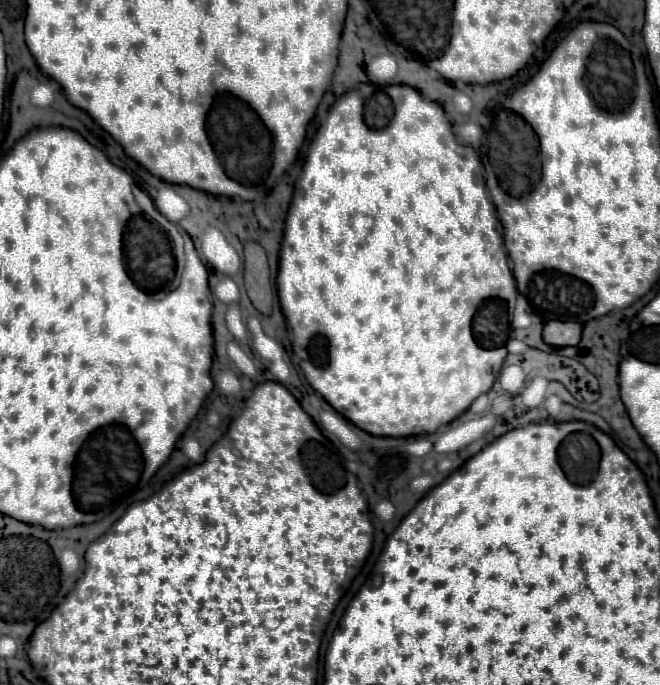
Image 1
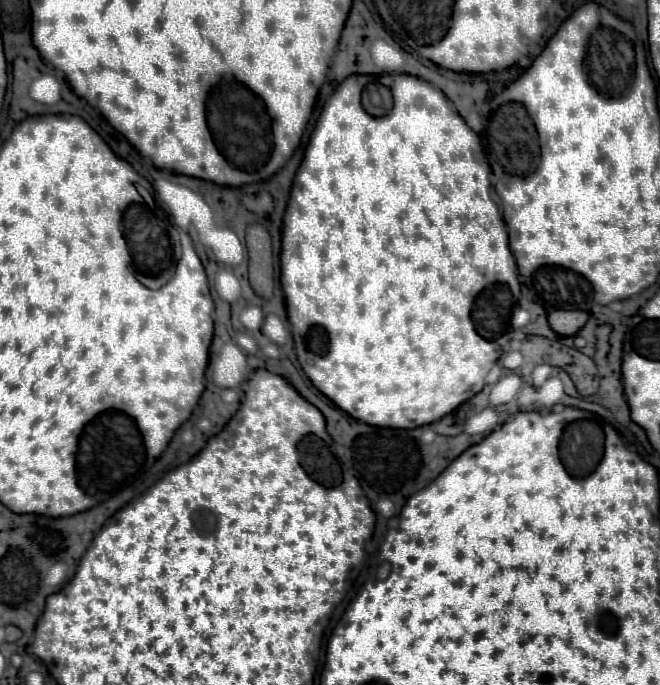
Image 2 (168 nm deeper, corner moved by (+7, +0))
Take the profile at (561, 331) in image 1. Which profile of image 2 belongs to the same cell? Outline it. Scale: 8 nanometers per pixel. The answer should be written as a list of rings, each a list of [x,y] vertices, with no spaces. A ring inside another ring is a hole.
[[[553,310],[549,314],[551,328],[561,336],[573,336],[579,328],[585,326],[589,314],[583,310]]]

